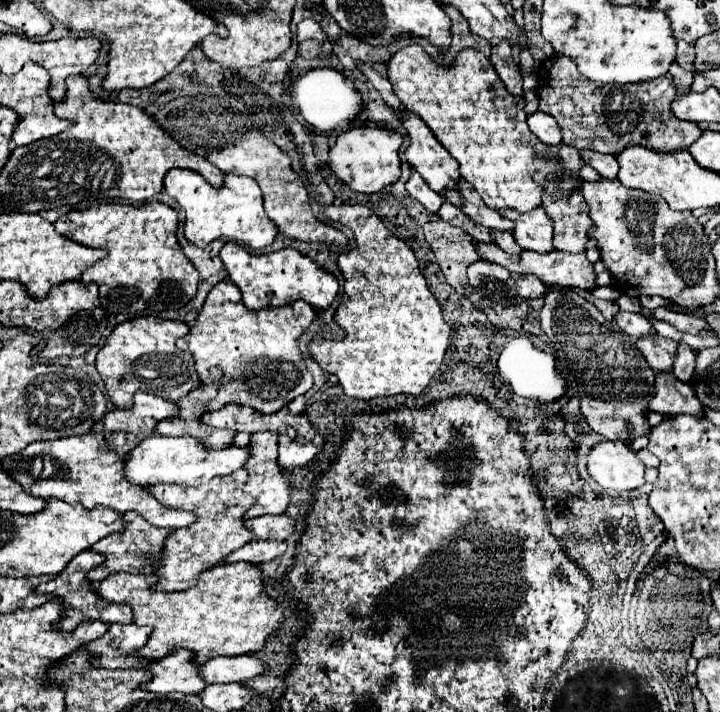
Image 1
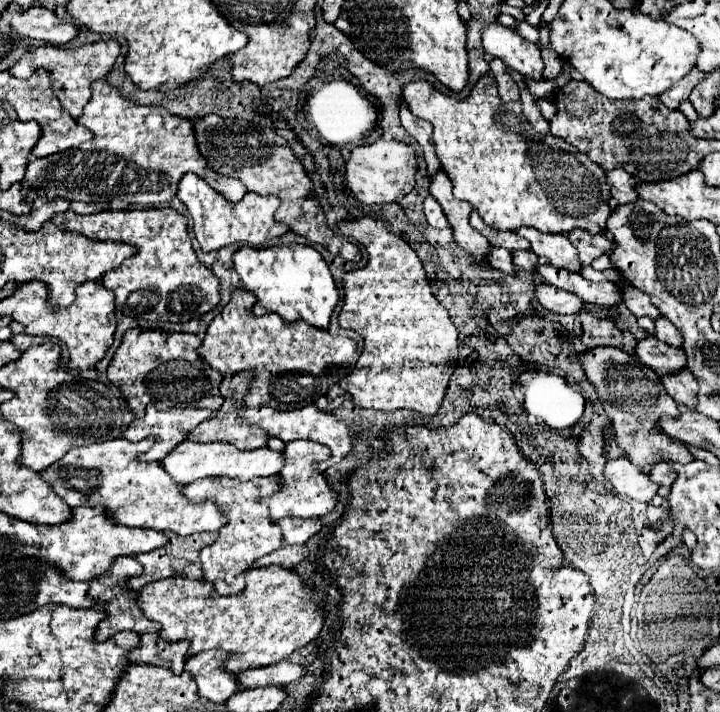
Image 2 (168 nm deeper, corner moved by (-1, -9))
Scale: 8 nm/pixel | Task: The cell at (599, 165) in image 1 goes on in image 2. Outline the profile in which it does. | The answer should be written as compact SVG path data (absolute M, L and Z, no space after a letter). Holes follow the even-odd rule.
M615 168L615 170L605 172L605 178L607 178L607 186L609 186L611 196L619 204L627 204L637 198L637 194L635 194L637 180L631 178L631 174L627 174L623 168Z

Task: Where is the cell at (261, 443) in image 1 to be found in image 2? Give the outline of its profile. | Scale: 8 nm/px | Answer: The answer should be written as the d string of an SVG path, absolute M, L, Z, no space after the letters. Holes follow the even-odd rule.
M291 440L285 442L283 448L283 470L279 472L281 478L281 490L275 492L273 496L261 498L261 502L269 508L271 520L281 520L285 516L295 516L295 518L313 518L313 516L323 516L327 512L333 510L337 496L329 490L325 476L317 470L313 470L313 462L317 460L327 460L329 458L329 450L327 446L313 442L313 440Z

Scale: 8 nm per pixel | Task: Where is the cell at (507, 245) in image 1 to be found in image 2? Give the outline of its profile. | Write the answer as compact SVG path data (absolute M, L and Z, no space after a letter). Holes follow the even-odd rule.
M513 250L511 254L513 254L513 264L515 264L515 266L519 266L519 268L523 268L523 270L535 272L535 266L537 266L539 258L537 258L531 250Z

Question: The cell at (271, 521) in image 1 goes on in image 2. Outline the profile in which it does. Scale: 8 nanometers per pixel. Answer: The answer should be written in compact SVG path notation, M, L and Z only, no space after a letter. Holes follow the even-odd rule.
M283 518L277 522L277 526L281 528L283 534L283 544L305 544L313 534L317 534L321 530L321 524L317 518Z

